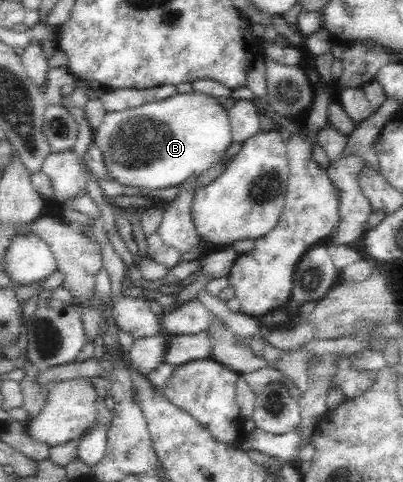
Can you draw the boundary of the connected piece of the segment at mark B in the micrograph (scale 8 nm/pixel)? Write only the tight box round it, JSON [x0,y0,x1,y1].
[90,91,232,189]

